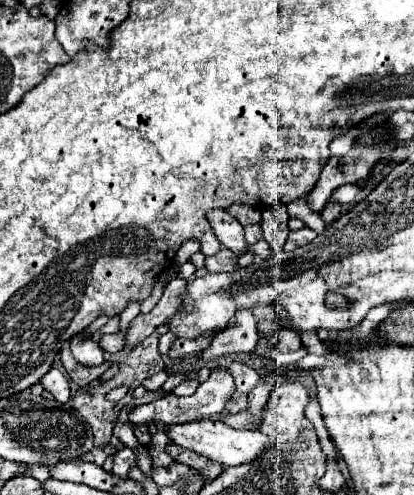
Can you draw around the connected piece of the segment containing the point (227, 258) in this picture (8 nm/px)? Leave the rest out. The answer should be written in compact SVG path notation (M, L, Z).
M222 248L214 256L206 256L206 270L208 272L232 272L236 270L236 260L234 254L226 248Z

